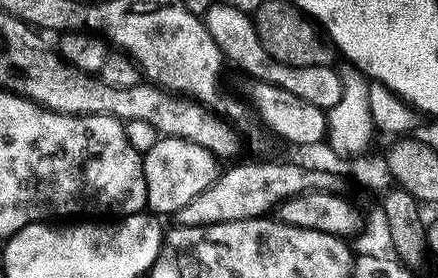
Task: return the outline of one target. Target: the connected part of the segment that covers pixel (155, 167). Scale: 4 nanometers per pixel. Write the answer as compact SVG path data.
M159 136L158 141L144 153L142 166L146 180L146 209L151 214L176 215L180 207L192 203L200 191L208 191L220 172L219 158L209 153L200 143L192 143L188 139Z

